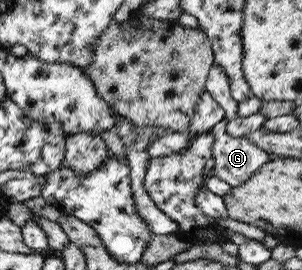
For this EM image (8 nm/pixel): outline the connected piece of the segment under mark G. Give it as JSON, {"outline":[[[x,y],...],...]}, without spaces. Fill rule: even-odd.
{"outline":[[[223,118],[210,130],[214,136],[211,158],[214,165],[210,175],[230,185],[245,183],[260,166],[272,159],[268,152],[256,147],[246,137],[232,137],[225,131],[228,119]]]}

